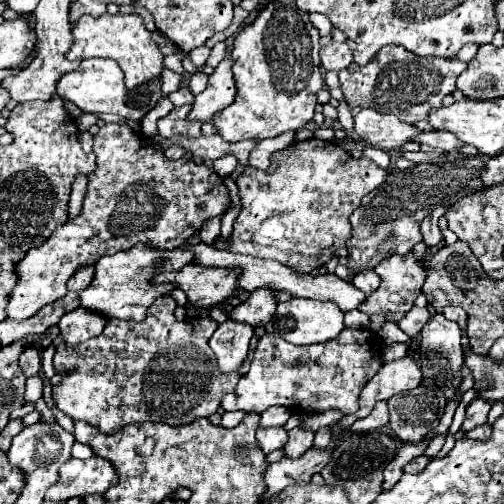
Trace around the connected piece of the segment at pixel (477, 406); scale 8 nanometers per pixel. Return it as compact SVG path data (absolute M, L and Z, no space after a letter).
M474 399L474 401L468 405L468 409L466 409L466 419L464 419L460 431L468 433L468 431L472 431L474 427L484 425L484 423L488 421L488 411L490 411L490 407L492 407L490 401Z

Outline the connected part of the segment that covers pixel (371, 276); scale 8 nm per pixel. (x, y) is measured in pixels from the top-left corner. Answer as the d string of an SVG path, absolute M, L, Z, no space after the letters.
M362 269L360 273L356 273L356 275L354 275L352 283L354 283L360 291L364 291L366 295L370 295L372 291L376 291L376 289L378 289L380 277L376 277L376 273L374 273L372 269Z

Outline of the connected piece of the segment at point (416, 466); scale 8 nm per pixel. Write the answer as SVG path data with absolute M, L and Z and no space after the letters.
M426 455L416 457L416 459L412 459L412 461L404 467L404 473L420 473L420 471L424 471L424 467L426 467L430 461L432 461L432 457L426 457Z

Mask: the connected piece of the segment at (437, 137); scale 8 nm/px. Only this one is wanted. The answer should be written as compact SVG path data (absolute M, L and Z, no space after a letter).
M426 131L426 133L420 133L420 137L416 137L416 143L418 145L430 145L430 147L442 149L442 151L454 151L454 149L458 149L462 145L448 131Z

